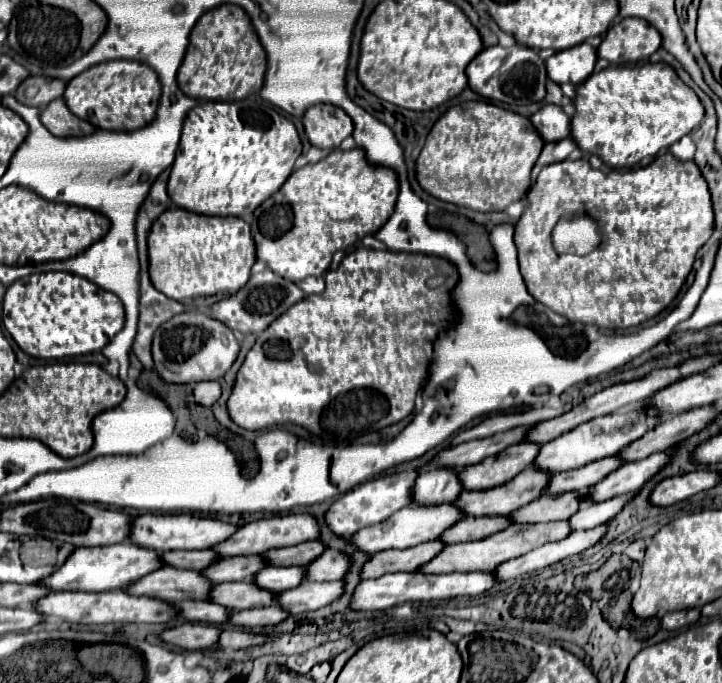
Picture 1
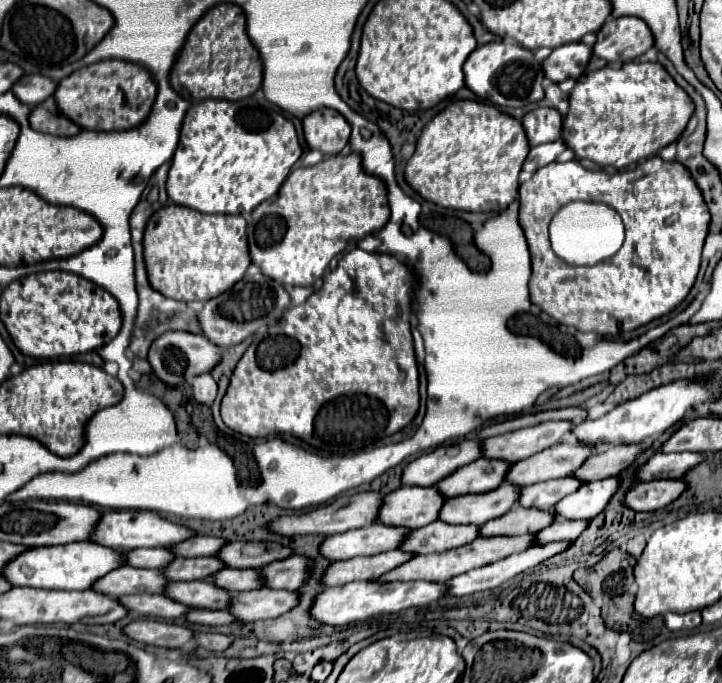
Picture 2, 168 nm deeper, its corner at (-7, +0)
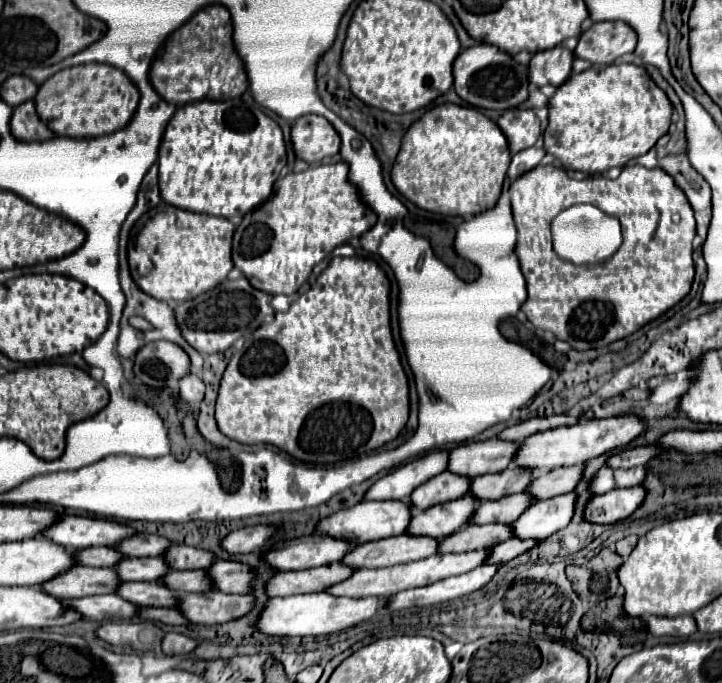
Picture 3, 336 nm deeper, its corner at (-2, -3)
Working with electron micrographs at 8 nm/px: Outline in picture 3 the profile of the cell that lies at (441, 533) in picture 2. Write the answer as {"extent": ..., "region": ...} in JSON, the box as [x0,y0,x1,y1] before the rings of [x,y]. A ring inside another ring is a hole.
{"extent":[343,535,441,567],"region":[[[397,535],[389,539],[379,539],[373,543],[363,543],[353,547],[353,551],[343,559],[353,567],[391,567],[399,563],[411,563],[427,559],[437,553],[441,539],[423,537],[423,535]]]}

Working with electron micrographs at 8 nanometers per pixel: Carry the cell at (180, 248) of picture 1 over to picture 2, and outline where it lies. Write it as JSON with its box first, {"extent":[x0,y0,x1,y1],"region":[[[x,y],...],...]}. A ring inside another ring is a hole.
{"extent":[144,204,250,302],"region":[[[170,204],[154,212],[144,230],[148,282],[166,298],[204,302],[232,288],[250,266],[246,252],[246,220],[242,216],[208,216]]]}

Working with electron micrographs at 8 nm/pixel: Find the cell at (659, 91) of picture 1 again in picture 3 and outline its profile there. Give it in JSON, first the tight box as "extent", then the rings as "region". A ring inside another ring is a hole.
{"extent":[545,63,673,173],"region":[[[613,63],[607,67],[591,67],[583,73],[573,73],[549,101],[549,127],[545,129],[545,151],[559,159],[563,167],[601,173],[613,167],[623,167],[629,161],[645,155],[659,137],[669,131],[673,107],[663,89],[655,85],[645,67],[633,63]]]}

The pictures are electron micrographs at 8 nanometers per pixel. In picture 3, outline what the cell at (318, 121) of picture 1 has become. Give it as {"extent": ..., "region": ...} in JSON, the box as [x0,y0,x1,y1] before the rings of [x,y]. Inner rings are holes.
{"extent":[291,115,341,163],"region":[[[303,115],[291,127],[293,149],[299,159],[307,163],[319,163],[339,153],[341,139],[325,117]]]}

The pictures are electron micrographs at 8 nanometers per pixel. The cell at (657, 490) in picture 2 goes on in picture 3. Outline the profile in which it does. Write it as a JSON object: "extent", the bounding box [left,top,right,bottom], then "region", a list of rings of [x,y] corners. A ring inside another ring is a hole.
{"extent":[585,487,645,523],"region":[[[629,487],[629,489],[613,489],[603,495],[595,495],[585,509],[585,519],[591,523],[617,523],[635,513],[645,501],[645,487]]]}

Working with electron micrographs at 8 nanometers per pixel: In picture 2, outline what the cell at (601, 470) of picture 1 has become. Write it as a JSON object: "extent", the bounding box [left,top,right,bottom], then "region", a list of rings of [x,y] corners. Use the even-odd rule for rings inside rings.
{"extent":[520,476,582,510],"region":[[[570,476],[558,478],[558,480],[546,480],[542,484],[532,484],[530,488],[520,490],[520,506],[524,508],[542,508],[550,510],[558,500],[562,500],[566,494],[574,492],[574,488],[580,488],[582,484]]]}

